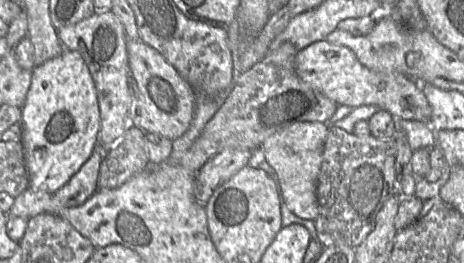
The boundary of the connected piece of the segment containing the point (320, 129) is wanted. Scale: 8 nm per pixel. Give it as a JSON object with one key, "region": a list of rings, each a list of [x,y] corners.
{"region":[[[297,122],[269,136],[262,143],[266,161],[275,170],[287,208],[299,218],[314,221],[318,215],[316,195],[328,125],[323,122]]]}

